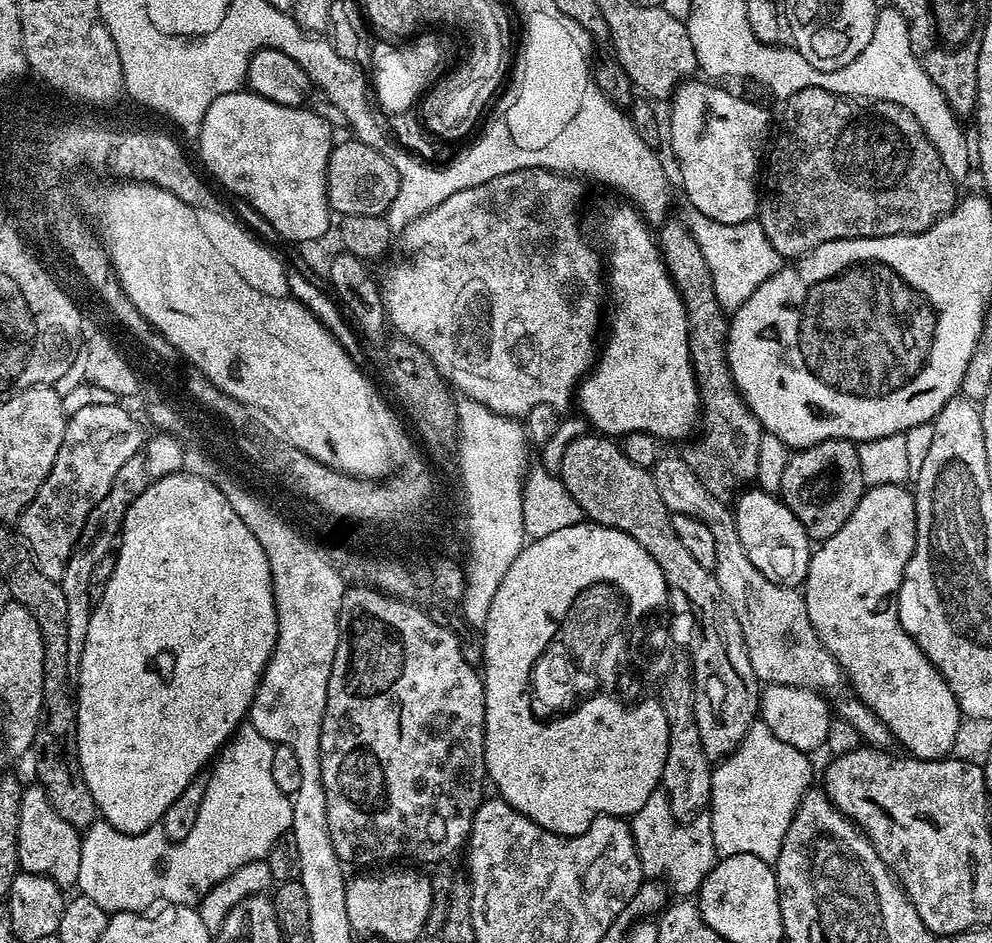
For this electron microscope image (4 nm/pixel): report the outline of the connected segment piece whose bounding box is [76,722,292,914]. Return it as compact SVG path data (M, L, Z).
M251 722L241 724L211 765L212 777L204 788L200 809L194 812L194 830L190 830L190 834L177 844L171 844L156 826L147 832L127 836L109 824L92 824L80 841L80 865L76 879L79 891L109 914L143 913L161 902L198 905L216 883L234 874L239 867L265 859L280 836L291 829L291 799L286 802L286 816L248 816L250 792L266 792L266 788L272 792L272 786L228 786L228 780L240 782L248 778L248 764L244 764L248 760L254 766L262 764L262 774L252 776L256 776L256 780L266 778L273 758L272 741L258 734Z

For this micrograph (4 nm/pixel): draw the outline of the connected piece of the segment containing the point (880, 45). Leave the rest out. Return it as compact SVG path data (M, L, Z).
M893 6L881 7L876 13L876 25L870 42L866 42L866 50L854 58L846 66L833 72L820 72L810 62L806 62L806 87L833 92L835 96L859 98L864 102L885 100L897 104L899 108L911 114L918 126L926 134L926 138L938 150L938 158L942 158L942 166L946 166L946 174L954 182L961 182L968 176L968 156L970 160L970 140L964 137L960 129L961 121L952 113L947 98L942 90L930 80L921 61L910 50L910 39L902 14Z

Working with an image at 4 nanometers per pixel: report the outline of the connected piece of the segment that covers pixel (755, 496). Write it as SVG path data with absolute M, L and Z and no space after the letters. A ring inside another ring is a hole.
M757 486L741 491L735 497L734 503L734 519L742 555L750 558L750 562L754 562L756 569L773 586L799 589L808 573L813 549L798 518L794 518L792 511L775 495L764 492Z

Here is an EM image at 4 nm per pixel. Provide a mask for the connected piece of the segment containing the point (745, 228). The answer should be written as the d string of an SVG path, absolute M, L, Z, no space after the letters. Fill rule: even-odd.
M756 218L741 224L718 224L711 220L708 228L700 228L700 239L697 242L700 243L702 258L706 258L706 266L710 270L714 294L720 307L725 310L740 308L762 282L770 279L782 267L782 257L776 253L774 246L770 246Z

